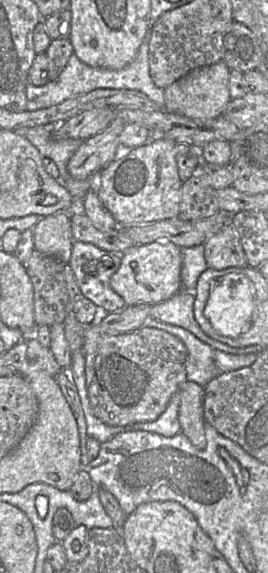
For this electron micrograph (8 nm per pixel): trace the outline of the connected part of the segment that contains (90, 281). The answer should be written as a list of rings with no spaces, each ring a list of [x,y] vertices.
[[[74,241],[68,262],[83,295],[108,313],[121,311],[127,306],[110,286],[112,275],[120,267],[121,255],[90,243]]]

